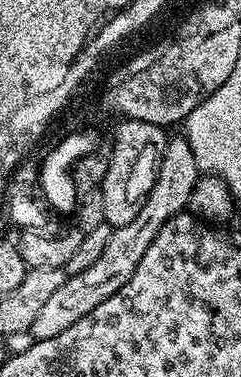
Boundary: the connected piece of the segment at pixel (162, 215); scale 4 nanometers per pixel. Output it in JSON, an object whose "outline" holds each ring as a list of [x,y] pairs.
{"outline":[[[184,137],[170,138],[161,155],[161,163],[157,166],[157,180],[149,191],[149,196],[141,204],[139,217],[135,217],[131,225],[123,225],[114,230],[111,241],[107,241],[107,249],[103,249],[99,261],[95,261],[91,269],[83,269],[83,273],[68,276],[65,283],[55,289],[55,293],[51,293],[51,298],[43,305],[39,317],[35,317],[35,321],[29,326],[28,334],[33,335],[34,340],[59,337],[63,329],[71,329],[75,321],[87,317],[87,313],[91,313],[95,305],[103,305],[103,301],[107,301],[111,293],[123,289],[123,285],[131,281],[139,261],[143,261],[143,253],[147,253],[147,247],[151,245],[151,241],[155,241],[155,233],[159,233],[159,229],[163,229],[163,225],[171,217],[182,214],[190,206],[198,178],[197,158],[189,140]]]}

